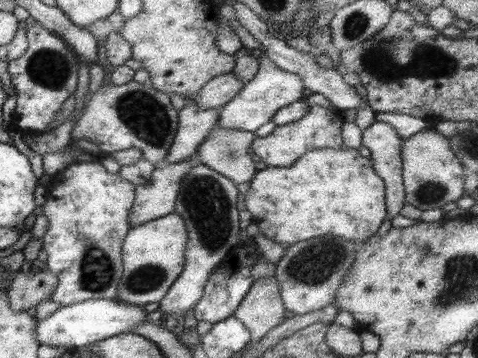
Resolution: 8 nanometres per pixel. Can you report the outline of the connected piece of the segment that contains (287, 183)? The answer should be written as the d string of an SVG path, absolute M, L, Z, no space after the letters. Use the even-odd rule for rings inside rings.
M344 146L306 151L292 166L267 166L257 170L249 182L240 206L250 212L251 222L258 226L260 234L286 246L324 235L334 235L359 244L378 230L386 216L384 181L374 172L371 159L362 157L356 149Z

